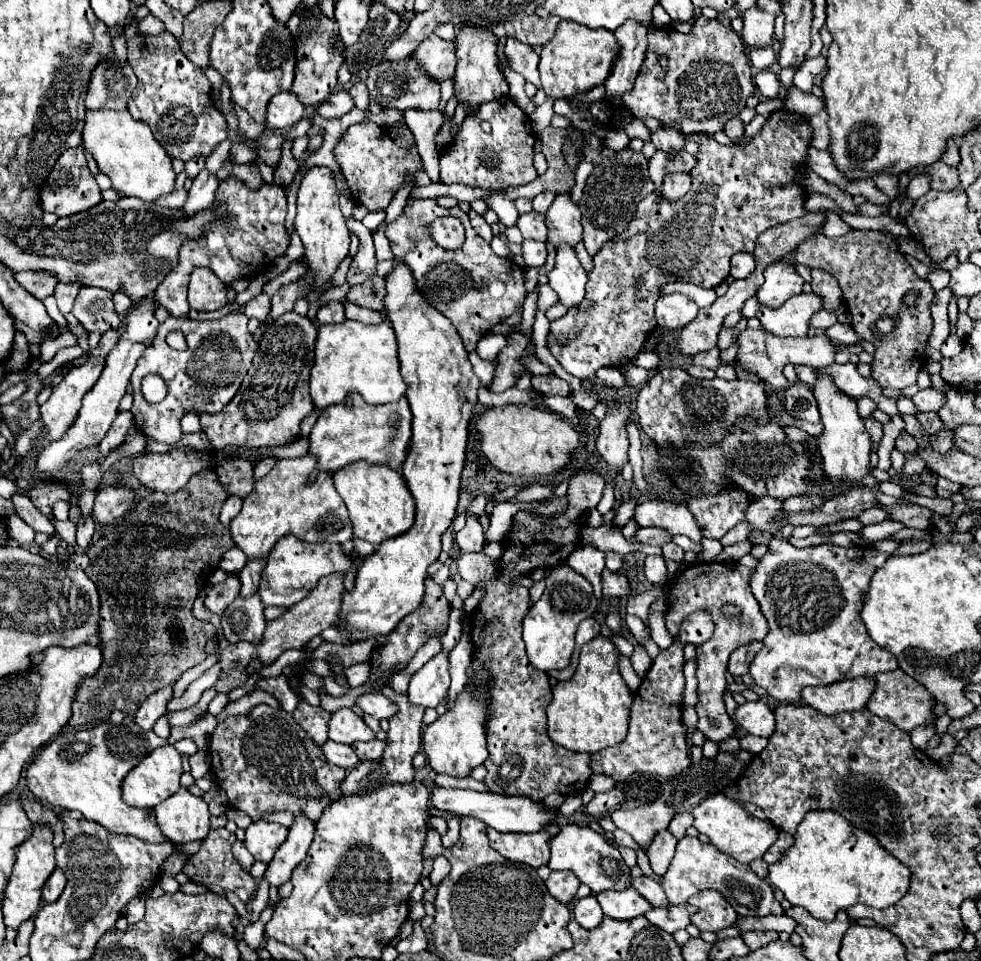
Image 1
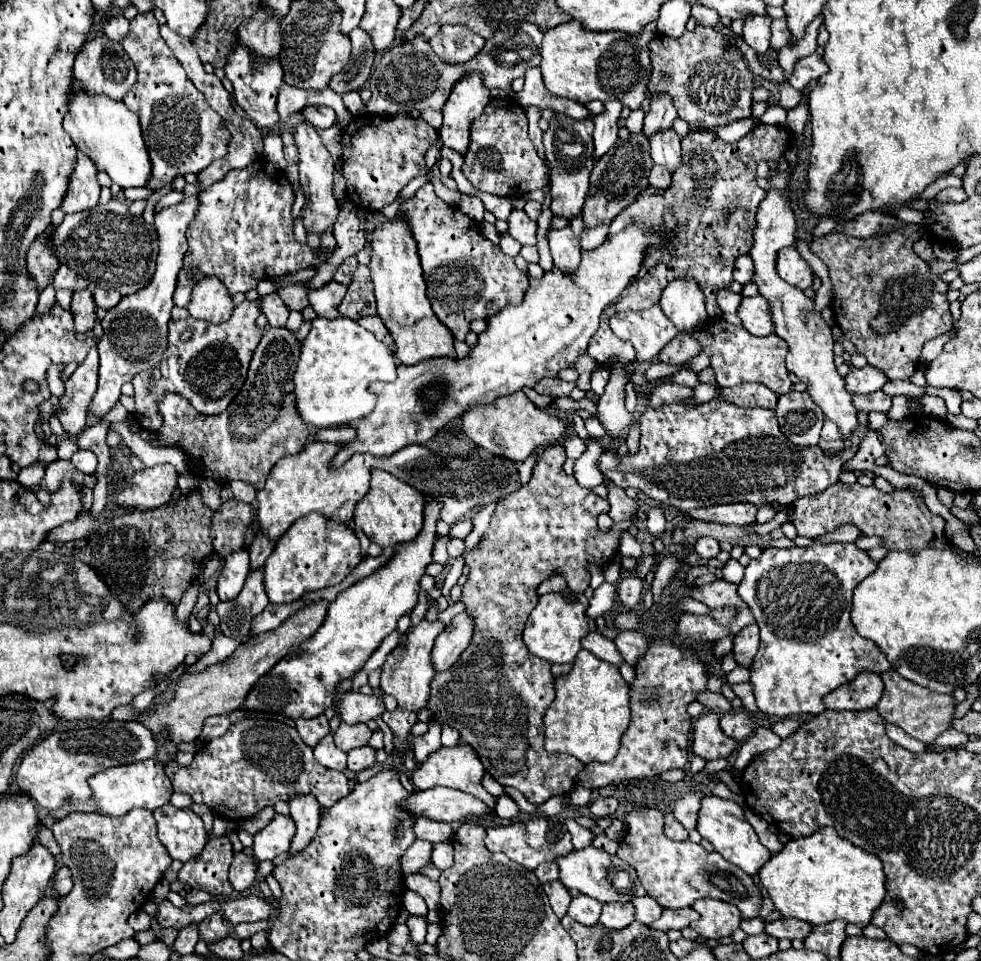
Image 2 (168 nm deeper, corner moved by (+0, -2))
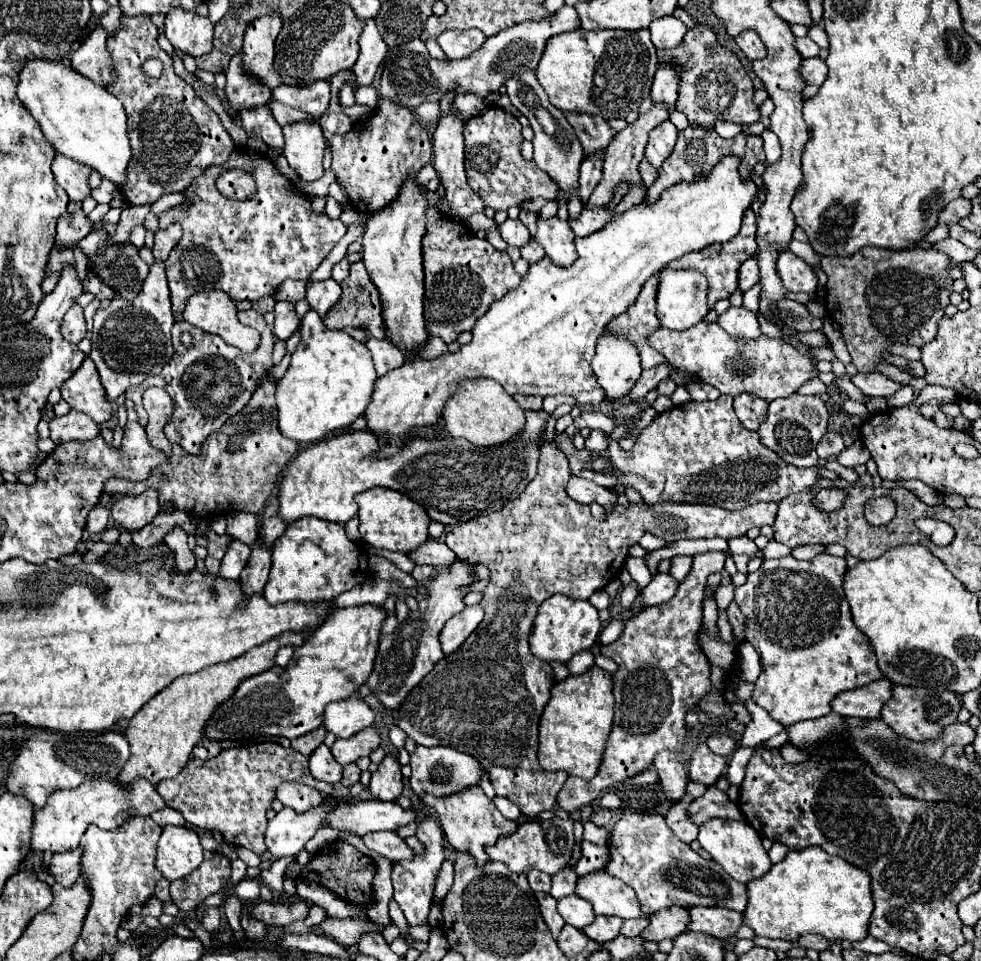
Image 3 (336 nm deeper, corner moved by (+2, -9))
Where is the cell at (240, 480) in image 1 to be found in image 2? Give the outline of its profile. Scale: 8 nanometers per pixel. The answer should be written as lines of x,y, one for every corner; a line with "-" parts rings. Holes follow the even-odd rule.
227,499
213,513
211,519
211,539
219,555
237,553
243,549
243,535
247,525
253,521
253,507
245,501

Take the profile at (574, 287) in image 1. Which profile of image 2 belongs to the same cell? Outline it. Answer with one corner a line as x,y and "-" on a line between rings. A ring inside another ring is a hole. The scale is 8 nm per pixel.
563,227
563,229
553,229
549,235
549,247
551,247
551,257
557,269
569,273
577,269
577,265
581,263
581,247
579,247
579,239
573,235
571,227

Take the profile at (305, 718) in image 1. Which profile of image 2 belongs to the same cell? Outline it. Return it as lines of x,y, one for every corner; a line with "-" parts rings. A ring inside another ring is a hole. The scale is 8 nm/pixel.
325,715
313,717
313,719
297,719
295,727
297,727
301,739
309,747
315,747
325,737
325,733
329,733
329,719

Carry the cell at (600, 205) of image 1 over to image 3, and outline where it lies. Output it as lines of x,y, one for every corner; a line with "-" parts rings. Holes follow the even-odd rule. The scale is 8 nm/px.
655,104
649,112
641,114
633,124
629,124
625,130
621,130
615,140
609,144
609,148
605,150
605,162
603,162
603,178
599,182
599,186
595,188
595,192
591,194
589,202
587,202
587,208
605,208
611,198
613,198
613,188
625,180
629,184
641,184
641,176
637,172
637,166
639,166
639,160
643,158
643,150
645,150
645,144
647,144
647,134
657,126
661,124
663,120
669,118
669,112
667,112
667,106
665,104

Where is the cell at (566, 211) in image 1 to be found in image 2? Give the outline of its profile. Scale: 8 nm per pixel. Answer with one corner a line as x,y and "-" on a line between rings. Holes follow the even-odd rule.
557,115
549,121
549,129
543,133
543,145
551,167
551,213
571,221
581,215
585,193
589,189
589,175
595,165
593,159
593,119
571,119
569,115

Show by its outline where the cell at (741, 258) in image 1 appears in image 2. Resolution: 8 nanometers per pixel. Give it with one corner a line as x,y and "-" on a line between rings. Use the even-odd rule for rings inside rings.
741,255
737,261
735,261
735,269
733,269
733,277
737,283
745,285
753,279
753,261
749,255

